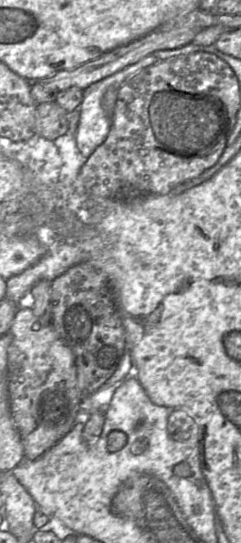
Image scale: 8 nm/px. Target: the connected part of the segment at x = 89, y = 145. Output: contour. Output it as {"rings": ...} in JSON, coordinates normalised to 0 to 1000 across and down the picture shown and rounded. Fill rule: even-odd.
{"rings":[[[639,103],[593,105],[556,118],[378,155],[344,168],[332,193],[332,221],[311,256],[336,284],[365,291],[444,254],[461,236],[461,217],[423,197],[423,180],[452,162],[498,162],[506,155],[581,129],[651,116]]]}

